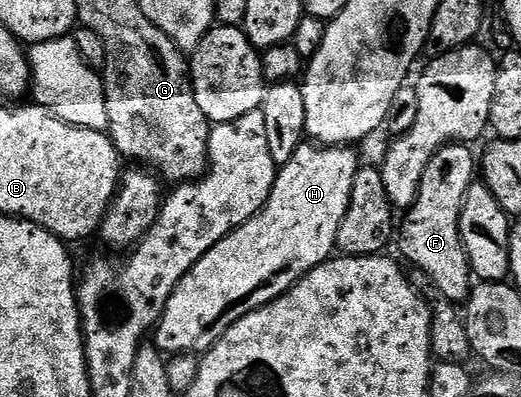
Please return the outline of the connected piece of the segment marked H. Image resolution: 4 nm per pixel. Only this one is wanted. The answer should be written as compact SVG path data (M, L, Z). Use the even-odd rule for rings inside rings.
M302 143L299 145L295 153L291 155L291 159L284 162L284 164L278 168L273 190L265 206L260 209L251 220L239 226L234 233L229 233L219 243L215 243L215 247L211 247L211 251L207 251L203 255L203 259L199 259L199 263L195 263L195 267L191 267L189 274L175 287L175 291L171 295L171 299L167 303L167 307L163 311L160 322L155 329L155 337L157 333L155 344L157 348L161 350L162 354L203 355L234 323L239 319L243 319L243 315L247 315L251 311L255 311L259 307L271 303L275 298L283 296L284 293L286 293L288 289L292 289L301 278L307 276L316 265L322 265L324 261L328 261L334 256L337 247L339 227L345 218L345 212L349 206L349 200L351 199L351 187L355 183L355 175L359 168L355 150L356 148L353 147L322 147L317 143Z

